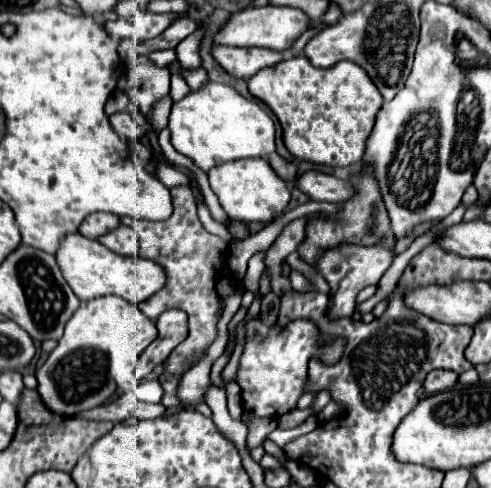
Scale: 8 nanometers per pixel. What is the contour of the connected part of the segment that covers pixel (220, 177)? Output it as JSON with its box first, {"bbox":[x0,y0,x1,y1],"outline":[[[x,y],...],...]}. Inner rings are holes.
{"bbox":[208,159,290,223],"outline":[[[240,159],[232,163],[222,163],[208,173],[210,187],[218,195],[230,219],[240,219],[248,223],[270,223],[274,217],[282,215],[290,203],[290,189],[272,171],[266,159]]]}

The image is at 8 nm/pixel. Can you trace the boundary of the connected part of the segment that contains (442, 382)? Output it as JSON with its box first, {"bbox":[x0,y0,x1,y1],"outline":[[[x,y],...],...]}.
{"bbox":[424,369,458,395],"outline":[[[434,369],[428,373],[426,381],[424,381],[424,389],[428,395],[434,395],[434,393],[442,393],[442,391],[448,391],[456,385],[458,381],[458,375],[454,371],[446,371],[446,369]]]}

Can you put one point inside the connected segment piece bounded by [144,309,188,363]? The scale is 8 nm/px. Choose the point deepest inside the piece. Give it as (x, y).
(172, 329)

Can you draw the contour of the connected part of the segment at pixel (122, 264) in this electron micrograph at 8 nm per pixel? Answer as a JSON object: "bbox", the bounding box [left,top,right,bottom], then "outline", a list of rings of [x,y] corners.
{"bbox":[56,233,166,305],"outline":[[[78,233],[64,237],[64,241],[56,253],[56,261],[62,269],[64,279],[68,281],[68,285],[72,287],[72,291],[76,293],[76,297],[80,301],[90,301],[90,299],[102,297],[102,295],[116,295],[134,305],[140,305],[140,303],[144,303],[144,299],[152,297],[156,291],[160,291],[160,287],[164,287],[164,283],[166,283],[164,269],[158,263],[154,263],[150,259],[142,259],[142,257],[116,255],[116,253],[108,251],[102,243],[80,237]]]}

